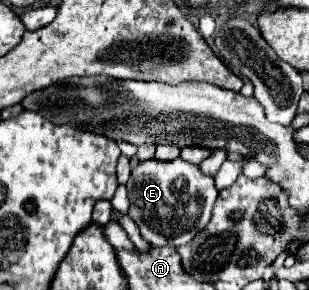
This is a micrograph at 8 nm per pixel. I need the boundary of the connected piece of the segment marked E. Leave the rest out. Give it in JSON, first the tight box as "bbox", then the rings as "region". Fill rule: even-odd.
{"bbox":[127,158,217,248],"region":[[[177,158],[173,162],[157,162],[157,160],[141,162],[137,168],[131,170],[131,178],[127,182],[127,192],[129,192],[129,202],[131,202],[129,216],[141,228],[141,236],[153,246],[175,246],[175,248],[191,242],[195,238],[195,234],[207,226],[207,222],[211,220],[213,204],[217,200],[217,190],[215,190],[213,178],[205,176],[199,170],[199,166],[185,162],[181,158]]]}

